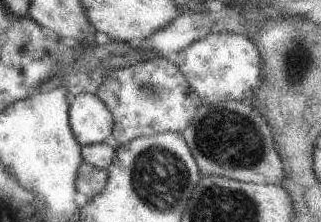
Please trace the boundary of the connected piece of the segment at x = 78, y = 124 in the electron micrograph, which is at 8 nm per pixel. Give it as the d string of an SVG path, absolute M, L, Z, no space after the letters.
M92 93L79 94L70 100L69 121L79 145L108 140L114 126L111 110Z

